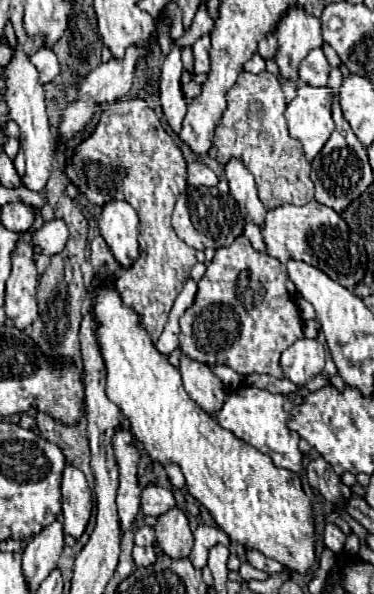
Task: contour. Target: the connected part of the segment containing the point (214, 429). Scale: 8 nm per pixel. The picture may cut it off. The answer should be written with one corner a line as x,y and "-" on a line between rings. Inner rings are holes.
109,284
107,288
103,288
103,290
97,292
95,314
97,314
97,320
99,320
97,340
99,340
101,354
103,354
103,360
105,360
105,366
107,366
107,396
109,396
109,400
113,400
113,402
121,408
121,412
131,420
131,428
133,428
137,440
143,442
143,446
145,446
145,450
151,454
151,458
153,458
153,460
159,460
161,464
175,462
175,464
183,470
183,474
185,474
185,486
187,486
187,490
191,492
191,496
195,496
195,498
209,510
209,514
213,516
213,520
217,522
217,526
219,526
221,530
225,530
233,542
245,546
247,550
259,550
263,556
281,562
281,564
283,564
285,568
289,568
291,572
297,572
297,574
309,572
309,570
315,566
315,524
313,524
311,500
305,496
299,476
297,476
295,472
289,472
289,470
283,470
283,468
275,468
273,462
271,462
271,458
269,458
267,454
261,454
261,452
257,452
255,448
249,448
249,444
241,444
241,440
237,440
229,430
221,428
221,426
213,420
211,414
207,414
205,410
201,410
201,408
189,398
189,394
183,390
181,374
177,372
175,366
171,366
171,364
167,362
167,356
165,356
165,354
161,354
161,352
155,350
155,346
153,346
153,342
149,340
147,332
139,326
139,316
137,316
133,310
129,310
129,308
125,308
125,306
121,304
121,298
119,298
119,292
117,292
115,284

